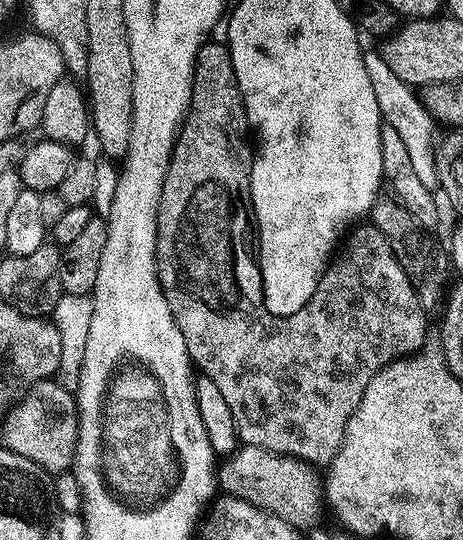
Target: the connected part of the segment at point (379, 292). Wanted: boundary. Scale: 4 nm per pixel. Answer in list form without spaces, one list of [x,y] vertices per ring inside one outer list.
[[[214,42],[203,43],[194,58],[194,84],[190,106],[186,109],[186,118],[179,126],[174,140],[174,151],[166,167],[164,185],[158,202],[158,236],[154,254],[154,260],[158,262],[158,280],[164,297],[168,301],[168,309],[172,309],[172,317],[180,333],[184,333],[184,345],[190,354],[191,364],[201,374],[206,375],[208,381],[213,381],[220,388],[224,401],[228,401],[228,409],[232,409],[232,421],[238,430],[239,440],[247,447],[259,447],[270,451],[273,455],[285,455],[303,461],[311,461],[310,459],[329,461],[334,459],[338,450],[342,448],[346,426],[352,413],[356,413],[356,405],[360,405],[360,397],[364,397],[364,389],[368,389],[368,381],[372,381],[372,377],[376,377],[378,371],[395,360],[413,356],[421,351],[422,344],[428,339],[426,335],[428,315],[422,310],[400,261],[396,261],[396,253],[392,245],[384,237],[384,233],[380,233],[380,229],[372,225],[358,225],[349,232],[344,246],[335,254],[330,266],[322,274],[321,281],[316,285],[316,293],[308,301],[308,305],[304,305],[304,309],[288,317],[268,313],[268,309],[262,303],[262,270],[258,268],[256,258],[256,224],[254,202],[250,192],[256,147],[252,142],[252,128],[246,119],[244,101],[240,93],[240,85],[236,81],[236,69],[232,65],[230,49],[225,42]]]

